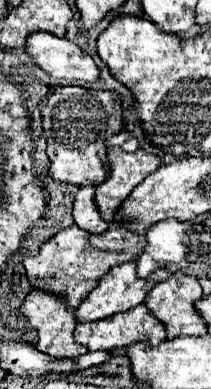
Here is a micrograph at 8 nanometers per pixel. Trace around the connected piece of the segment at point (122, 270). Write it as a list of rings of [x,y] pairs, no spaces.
[[[123,263],[113,267],[107,275],[103,275],[97,283],[97,287],[83,299],[83,303],[77,307],[75,311],[75,319],[77,323],[91,323],[91,321],[99,321],[105,317],[111,317],[115,313],[123,313],[129,311],[133,307],[137,307],[139,303],[143,303],[143,299],[147,297],[147,293],[151,291],[151,287],[163,279],[167,279],[167,271],[155,271],[151,273],[147,279],[139,279],[135,275],[135,263]]]

